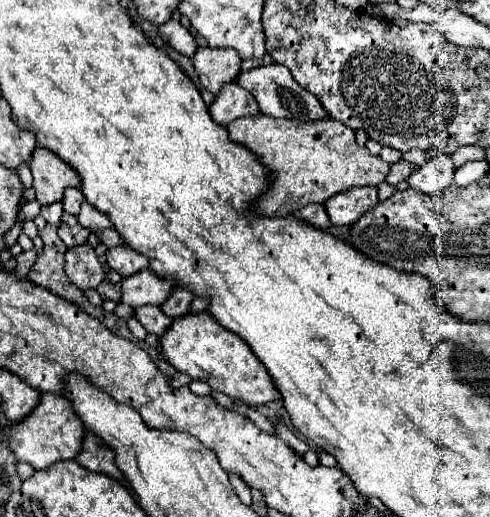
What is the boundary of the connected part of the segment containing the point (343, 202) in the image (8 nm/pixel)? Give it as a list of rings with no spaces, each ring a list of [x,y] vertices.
[[[354,187],[330,197],[324,207],[332,225],[352,225],[378,203],[376,187]]]

